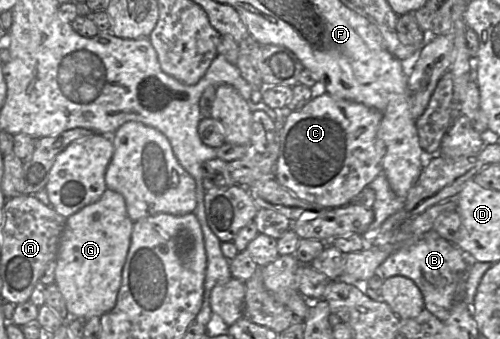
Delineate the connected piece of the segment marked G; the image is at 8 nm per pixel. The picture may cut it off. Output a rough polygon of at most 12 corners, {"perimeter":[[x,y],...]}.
{"perimeter":[[108,188],[66,219],[54,284],[70,317],[114,308],[133,225]]}

